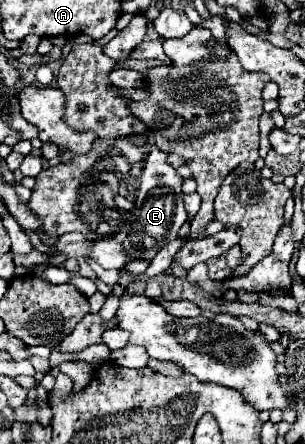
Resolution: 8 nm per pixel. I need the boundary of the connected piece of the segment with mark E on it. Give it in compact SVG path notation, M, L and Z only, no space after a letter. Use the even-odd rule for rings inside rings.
M76 44L70 54L62 58L56 82L68 100L66 122L76 130L88 128L100 136L86 156L76 156L72 164L60 164L40 172L28 204L40 216L44 232L54 238L68 232L82 232L92 238L112 238L128 244L128 256L152 260L164 244L178 236L180 226L188 218L182 192L184 178L168 164L168 154L156 148L156 140L152 140L148 126L128 112L132 100L114 92L108 74L118 66L120 64L110 60L98 44ZM122 162L130 172L130 178L126 178L126 184L130 182L130 204L124 208L112 204L112 200L102 194L102 184L98 184L98 178L104 172L112 170L116 178L118 174L122 176ZM154 190L172 190L172 198L170 194L154 196Z

